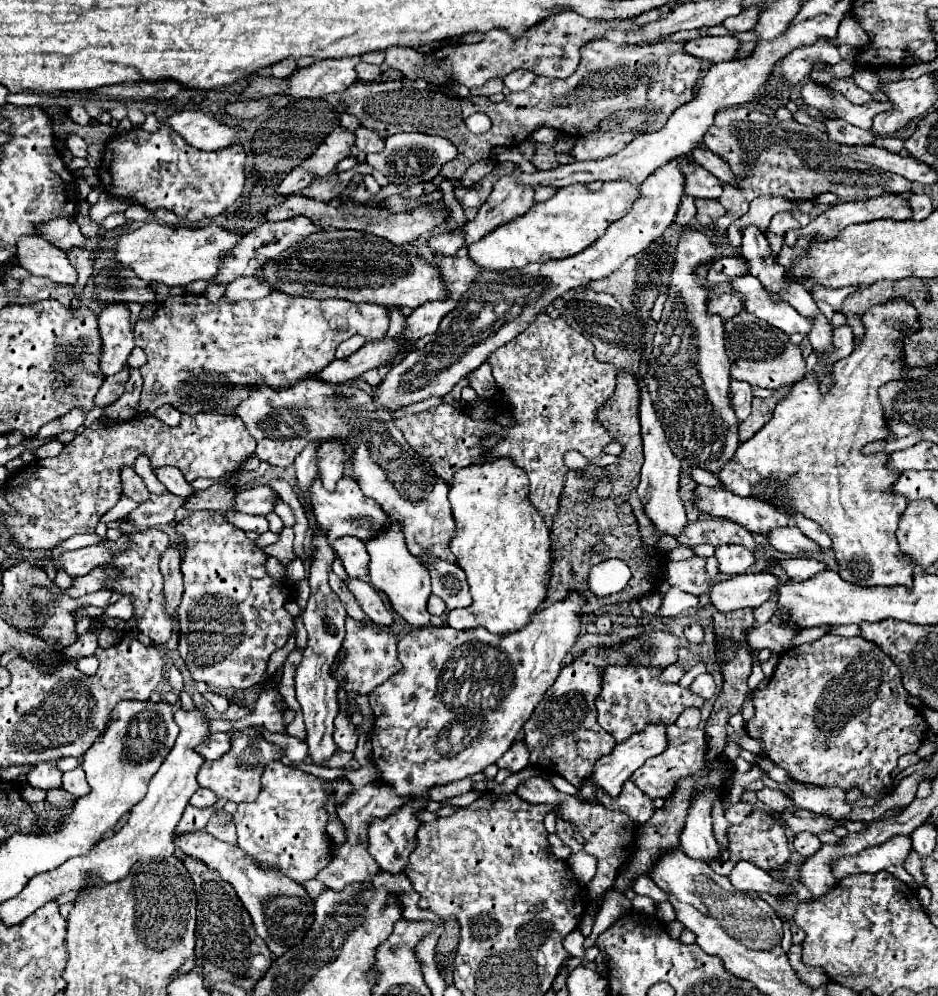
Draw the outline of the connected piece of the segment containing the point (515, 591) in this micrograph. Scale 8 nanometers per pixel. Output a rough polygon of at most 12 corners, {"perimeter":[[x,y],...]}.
{"perimeter":[[510,458],[454,474],[450,550],[470,608],[520,630],[544,602],[550,530]]}

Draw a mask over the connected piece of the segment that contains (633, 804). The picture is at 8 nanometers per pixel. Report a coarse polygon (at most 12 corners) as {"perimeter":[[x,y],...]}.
{"perimeter":[[634,782],[614,800],[598,792],[598,802],[628,814],[642,826],[654,814],[652,798]]}

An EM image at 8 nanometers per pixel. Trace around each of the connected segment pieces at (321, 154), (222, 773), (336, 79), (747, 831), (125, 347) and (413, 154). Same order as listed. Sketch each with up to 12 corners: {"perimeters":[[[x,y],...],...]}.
{"perimeters":[[[334,128],[302,162],[316,176],[328,176],[350,154],[354,132]],[[252,728],[230,730],[230,752],[204,760],[198,784],[254,802],[266,764],[284,750]],[[356,58],[318,60],[294,70],[280,92],[292,100],[344,92]],[[754,808],[730,826],[734,862],[782,870],[790,860],[786,828]],[[104,304],[100,368],[110,376],[134,348],[126,304]],[[394,134],[366,162],[392,184],[420,184],[454,160],[454,144]]]}

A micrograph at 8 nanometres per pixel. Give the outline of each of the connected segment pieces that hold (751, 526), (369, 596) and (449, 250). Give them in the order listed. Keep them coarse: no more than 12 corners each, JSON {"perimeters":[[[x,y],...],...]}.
{"perimeters":[[[696,486],[696,508],[766,536],[788,514],[758,498]],[[358,578],[348,588],[362,610],[382,626],[392,626],[392,612],[380,594]],[[442,224],[442,234],[430,238],[430,250],[442,256],[456,256],[464,246],[462,230],[448,232]]]}

